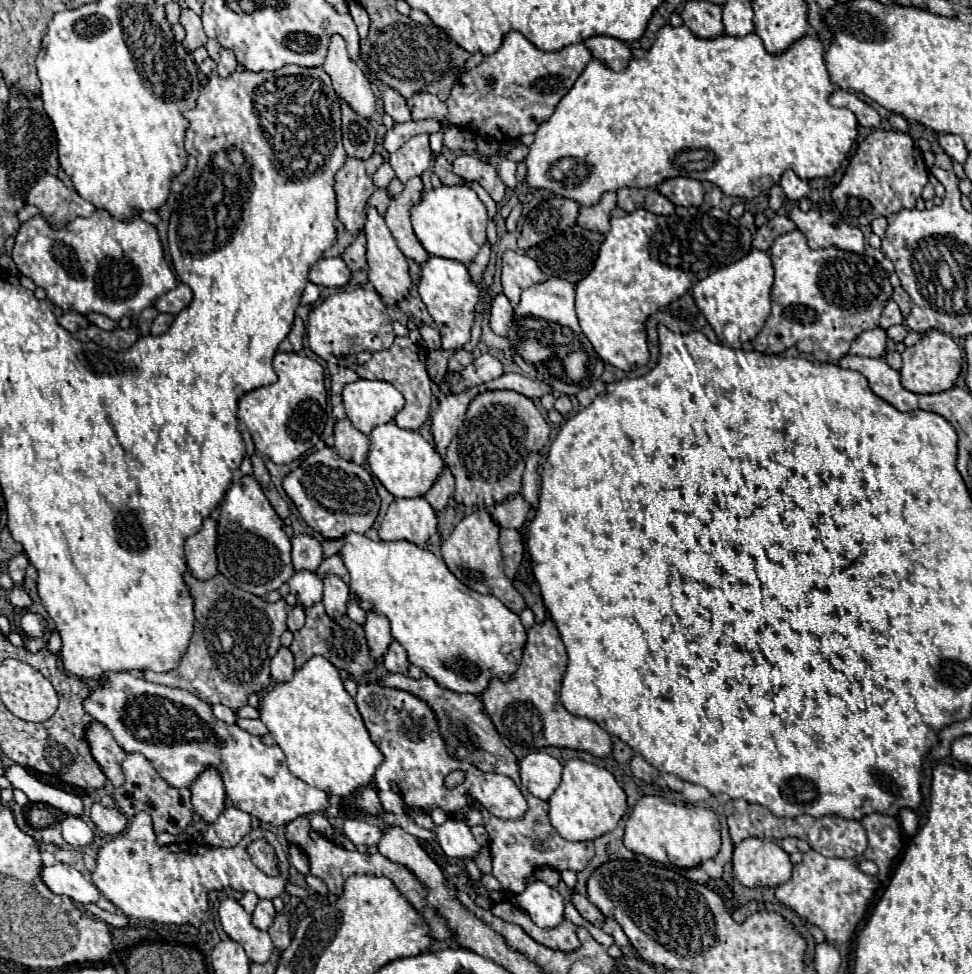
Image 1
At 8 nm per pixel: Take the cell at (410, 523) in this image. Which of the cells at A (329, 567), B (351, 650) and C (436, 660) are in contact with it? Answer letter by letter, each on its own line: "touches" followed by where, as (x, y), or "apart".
A: apart
B: apart
C: touches (402, 540)

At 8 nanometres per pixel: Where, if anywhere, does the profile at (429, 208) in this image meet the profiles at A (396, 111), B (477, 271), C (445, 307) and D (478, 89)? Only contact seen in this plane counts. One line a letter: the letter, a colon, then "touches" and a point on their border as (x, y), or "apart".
A: apart
B: touches (477, 254)
C: touches (449, 258)
D: apart

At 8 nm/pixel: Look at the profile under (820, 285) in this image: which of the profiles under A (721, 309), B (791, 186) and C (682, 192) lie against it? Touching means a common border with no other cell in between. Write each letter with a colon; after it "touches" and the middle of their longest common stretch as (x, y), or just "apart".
A: touches (769, 296)
B: apart
C: apart

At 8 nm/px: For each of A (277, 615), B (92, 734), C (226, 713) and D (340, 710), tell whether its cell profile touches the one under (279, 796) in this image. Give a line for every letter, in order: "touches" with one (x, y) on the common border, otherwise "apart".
A: touches (176, 687)
B: touches (111, 734)
C: touches (219, 718)
D: touches (297, 776)

